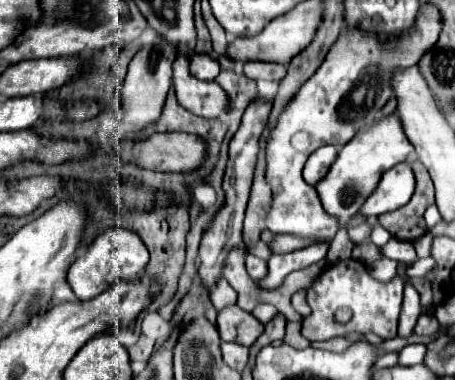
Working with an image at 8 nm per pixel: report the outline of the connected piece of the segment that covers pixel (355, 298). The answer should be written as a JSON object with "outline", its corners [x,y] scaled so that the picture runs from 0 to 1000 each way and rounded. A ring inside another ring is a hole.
{"outline":[[[754,684],[714,711],[697,742],[675,763],[675,795],[684,805],[684,832],[666,842],[662,879],[675,895],[723,895],[736,884],[758,884],[767,874],[824,874],[837,889],[868,889],[873,884],[873,847],[881,821],[886,789],[888,737],[870,724],[859,739],[840,745],[798,700],[789,684]],[[745,811],[771,811],[776,837],[763,853],[736,847],[736,821]]]}

